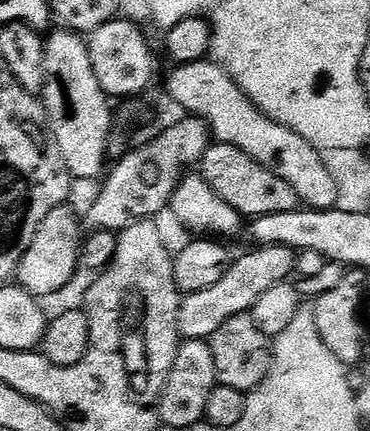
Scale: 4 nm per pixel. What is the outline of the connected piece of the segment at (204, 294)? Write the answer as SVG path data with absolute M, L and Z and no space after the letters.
M267 244L251 249L251 252L244 253L239 260L237 257L231 263L220 282L208 286L208 290L188 292L181 297L178 306L178 334L182 340L209 341L210 336L216 334L224 322L228 322L228 318L247 315L256 306L256 298L260 298L260 294L291 279L296 255L293 248Z

